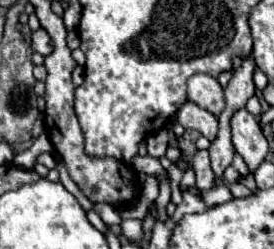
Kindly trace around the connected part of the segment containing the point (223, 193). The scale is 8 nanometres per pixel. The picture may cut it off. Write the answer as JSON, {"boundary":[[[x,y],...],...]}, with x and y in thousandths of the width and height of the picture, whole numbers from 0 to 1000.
{"boundary":[[[807,739],[799,755],[777,755],[770,771],[748,771],[748,779],[734,779],[734,787],[748,795],[755,827],[785,827],[785,819],[814,819],[814,811],[850,803],[850,787],[843,787],[828,739]]]}

